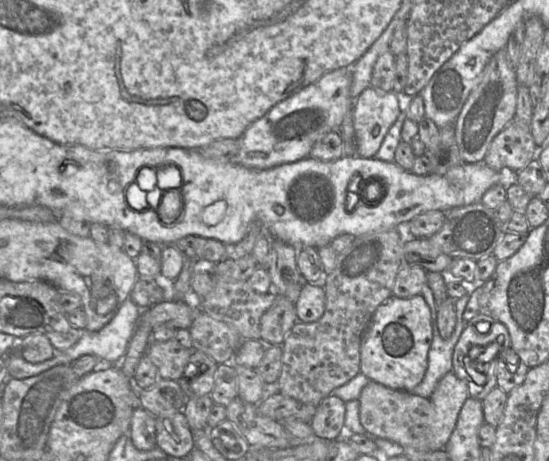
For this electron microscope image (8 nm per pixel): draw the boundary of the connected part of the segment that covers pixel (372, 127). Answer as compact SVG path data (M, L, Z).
M369 86L354 100L353 126L357 155L374 158L400 114L399 95L379 92Z

